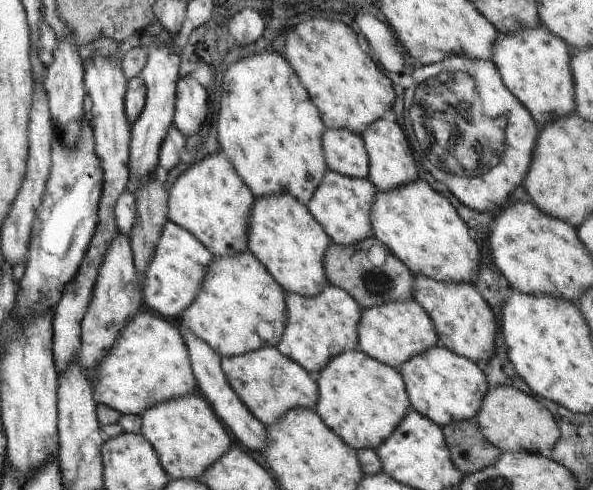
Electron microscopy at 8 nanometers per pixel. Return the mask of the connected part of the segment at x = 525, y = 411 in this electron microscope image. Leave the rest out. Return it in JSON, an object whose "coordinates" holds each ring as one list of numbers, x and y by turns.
{"coordinates":[[511,386,490,388,481,402,476,421,482,434,503,452,539,454,543,449,553,449,560,438,560,427,544,403]]}

